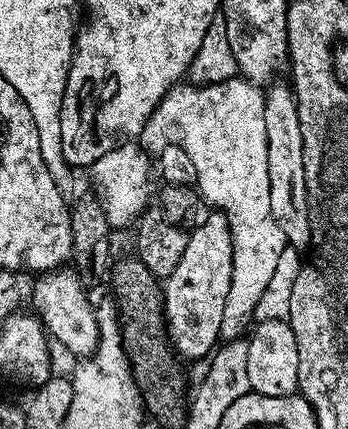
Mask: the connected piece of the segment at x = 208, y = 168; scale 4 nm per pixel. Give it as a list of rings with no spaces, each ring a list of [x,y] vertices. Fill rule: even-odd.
[[[221,16],[212,20],[212,24],[208,24],[208,32],[204,32],[204,40],[200,40],[200,52],[196,52],[196,56],[192,60],[190,69],[188,71],[189,81],[194,81],[198,87],[193,90],[192,87],[186,86],[187,84],[179,85],[173,90],[169,90],[166,93],[165,98],[162,99],[162,103],[153,110],[152,116],[145,122],[144,128],[141,130],[138,142],[134,140],[127,140],[123,143],[119,143],[113,149],[109,150],[100,158],[100,160],[93,163],[90,167],[90,173],[92,173],[92,180],[96,184],[95,191],[99,194],[102,201],[102,205],[105,210],[105,216],[110,226],[116,226],[116,224],[128,224],[133,223],[134,219],[137,219],[138,215],[147,207],[148,200],[148,176],[152,174],[152,164],[148,162],[145,150],[150,154],[150,157],[156,158],[160,152],[164,152],[164,149],[168,147],[183,148],[187,155],[190,157],[192,164],[195,165],[197,180],[195,187],[197,188],[199,195],[211,202],[215,211],[225,214],[228,224],[230,225],[230,235],[232,236],[232,248],[234,249],[234,255],[232,256],[232,280],[230,281],[230,287],[228,288],[228,296],[226,297],[226,303],[224,304],[224,318],[222,320],[222,338],[226,340],[234,340],[239,337],[238,334],[242,329],[245,331],[247,327],[251,325],[254,318],[254,309],[257,306],[257,302],[261,298],[261,294],[268,287],[268,282],[272,278],[272,272],[275,271],[276,263],[279,261],[280,252],[286,247],[287,240],[284,236],[284,232],[280,232],[280,224],[276,224],[276,220],[272,220],[272,207],[268,204],[268,140],[266,139],[266,129],[264,128],[264,94],[261,89],[255,83],[246,81],[245,78],[239,76],[238,65],[236,64],[236,56],[232,56],[232,48],[228,45],[228,28],[226,22]]]

